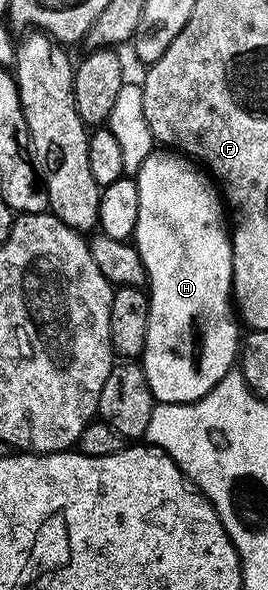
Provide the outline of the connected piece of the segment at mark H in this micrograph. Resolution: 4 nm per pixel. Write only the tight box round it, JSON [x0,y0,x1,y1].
[132,148,240,403]

